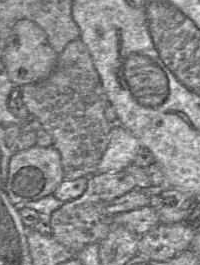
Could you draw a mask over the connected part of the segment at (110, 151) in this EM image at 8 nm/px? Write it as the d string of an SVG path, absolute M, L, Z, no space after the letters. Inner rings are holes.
M113 125L109 134L109 144L97 167L98 174L119 172L134 163L141 145L139 141L121 125Z

